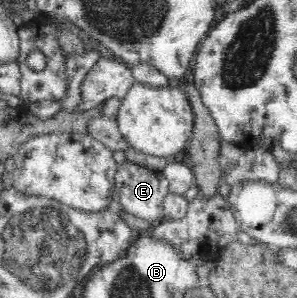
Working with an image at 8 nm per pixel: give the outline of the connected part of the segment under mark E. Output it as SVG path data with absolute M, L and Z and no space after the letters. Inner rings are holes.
M126 161L118 165L114 185L125 213L154 223L164 219L164 201L170 192L163 173Z

